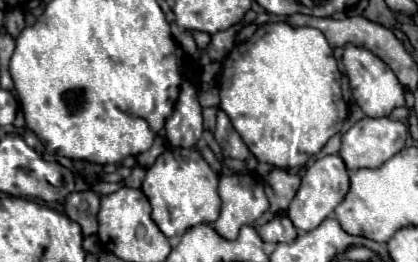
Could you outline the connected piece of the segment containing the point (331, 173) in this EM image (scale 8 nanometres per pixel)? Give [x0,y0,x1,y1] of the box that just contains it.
[288,154,348,230]

